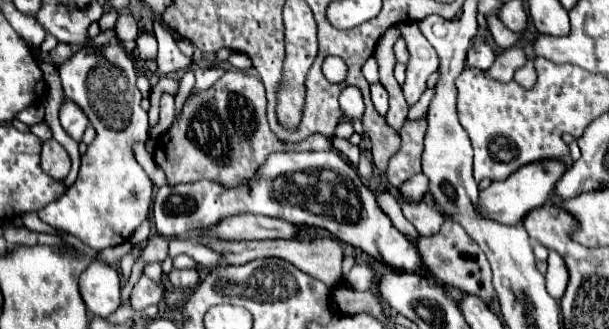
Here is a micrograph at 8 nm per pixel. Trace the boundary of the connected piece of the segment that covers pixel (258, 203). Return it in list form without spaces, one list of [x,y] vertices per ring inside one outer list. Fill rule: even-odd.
[[[336,151],[272,153],[264,167],[260,167],[258,175],[238,189],[226,189],[214,181],[160,187],[152,205],[152,219],[162,237],[192,237],[236,213],[256,213],[288,219],[288,223],[296,225],[320,227],[342,243],[362,249],[380,263],[402,271],[422,273],[416,245],[392,225],[390,217],[376,203],[372,189],[360,181],[356,169]]]

